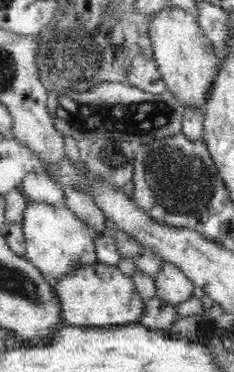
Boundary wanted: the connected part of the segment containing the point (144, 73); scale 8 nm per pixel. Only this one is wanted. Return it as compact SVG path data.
M139 55L134 58L128 72L126 84L131 87L136 87L152 94L167 90L166 83L163 81L153 57Z

